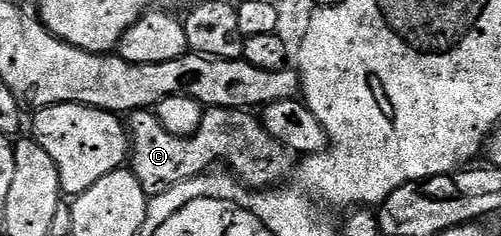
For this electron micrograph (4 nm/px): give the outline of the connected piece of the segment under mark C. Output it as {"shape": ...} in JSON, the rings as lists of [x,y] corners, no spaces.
{"shape":[[[208,108],[202,118],[202,126],[192,136],[175,136],[170,134],[162,126],[162,122],[156,117],[155,111],[141,110],[131,113],[127,117],[126,127],[130,141],[130,171],[136,175],[142,190],[150,198],[162,194],[173,184],[180,184],[184,180],[189,180],[195,176],[203,176],[209,171],[211,164],[216,164],[219,160],[228,163],[227,171],[235,176],[237,180],[246,188],[253,190],[267,190],[283,185],[285,181],[293,175],[294,156],[289,149],[282,146],[282,142],[274,139],[269,132],[264,129],[263,123],[256,120],[251,111],[238,108]]]}

